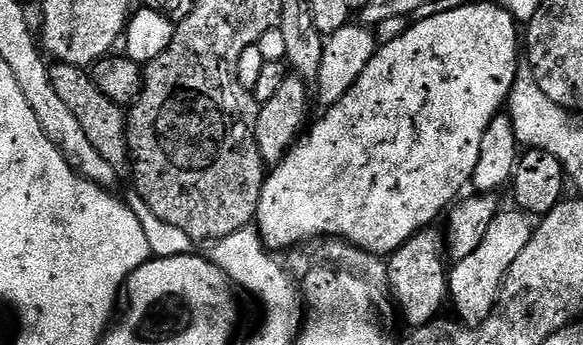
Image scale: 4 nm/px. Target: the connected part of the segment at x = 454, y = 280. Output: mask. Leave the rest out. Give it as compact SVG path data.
M521 211L514 213L499 212L494 222L488 227L480 247L468 255L468 259L453 262L448 273L448 297L458 308L457 316L465 324L473 327L478 325L494 310L498 301L498 292L502 290L504 279L508 275L508 267L516 260L516 255L528 247L528 239L532 232L532 221L527 214Z

